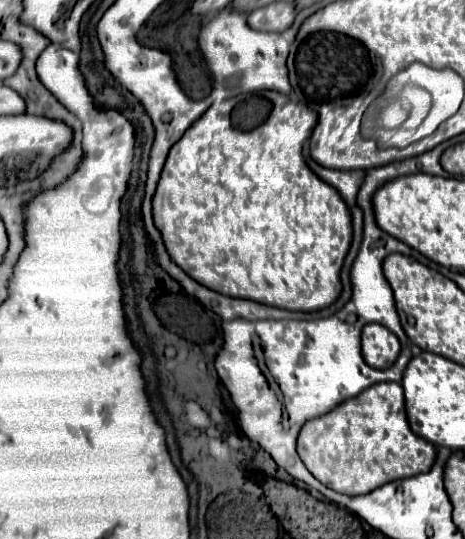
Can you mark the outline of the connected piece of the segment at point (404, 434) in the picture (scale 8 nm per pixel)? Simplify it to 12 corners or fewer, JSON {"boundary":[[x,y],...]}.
{"boundary":[[375,383],[299,431],[317,481],[363,495],[427,473],[435,445],[399,383]]}

